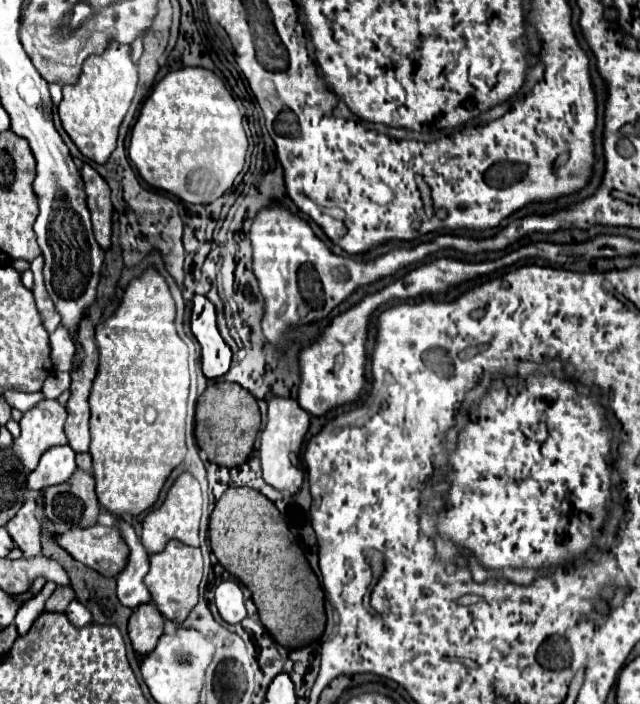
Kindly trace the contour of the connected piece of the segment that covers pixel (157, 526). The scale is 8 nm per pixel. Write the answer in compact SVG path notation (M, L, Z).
M182 472L174 484L170 486L164 502L156 508L150 510L142 522L142 544L148 554L162 552L166 542L176 538L188 546L200 546L198 540L198 524L200 524L200 514L202 514L202 494L200 494L200 482L190 474Z

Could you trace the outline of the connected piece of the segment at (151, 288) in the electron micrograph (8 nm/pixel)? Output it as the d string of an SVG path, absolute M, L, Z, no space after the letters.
M148 266L142 276L128 282L124 296L112 316L96 326L98 344L98 372L90 390L90 454L94 462L96 494L100 504L114 516L140 514L148 510L170 472L184 461L186 456L186 398L190 386L188 372L188 346L174 328L176 306L164 276Z

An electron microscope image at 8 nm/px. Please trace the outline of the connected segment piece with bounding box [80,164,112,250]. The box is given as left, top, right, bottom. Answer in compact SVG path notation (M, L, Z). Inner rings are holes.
M84 164L82 180L86 188L86 202L92 214L92 226L96 234L96 242L106 250L110 246L110 230L112 230L112 204L110 204L110 188L104 178L90 166Z

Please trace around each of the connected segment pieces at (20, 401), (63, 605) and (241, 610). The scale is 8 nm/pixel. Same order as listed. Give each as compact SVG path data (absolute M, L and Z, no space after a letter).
M8 390L8 392L4 394L4 398L6 398L6 402L8 402L12 408L18 408L20 412L26 412L26 410L30 410L36 402L40 402L44 396L42 396L42 392L32 392L32 394L28 394L28 392Z
M58 586L54 590L54 594L48 598L46 610L50 610L50 612L64 612L72 600L74 600L72 588L70 586Z
M224 580L220 582L220 586L216 588L216 608L220 612L220 616L228 622L228 624L238 624L246 618L246 606L244 606L244 596L242 596L242 588L236 580Z

